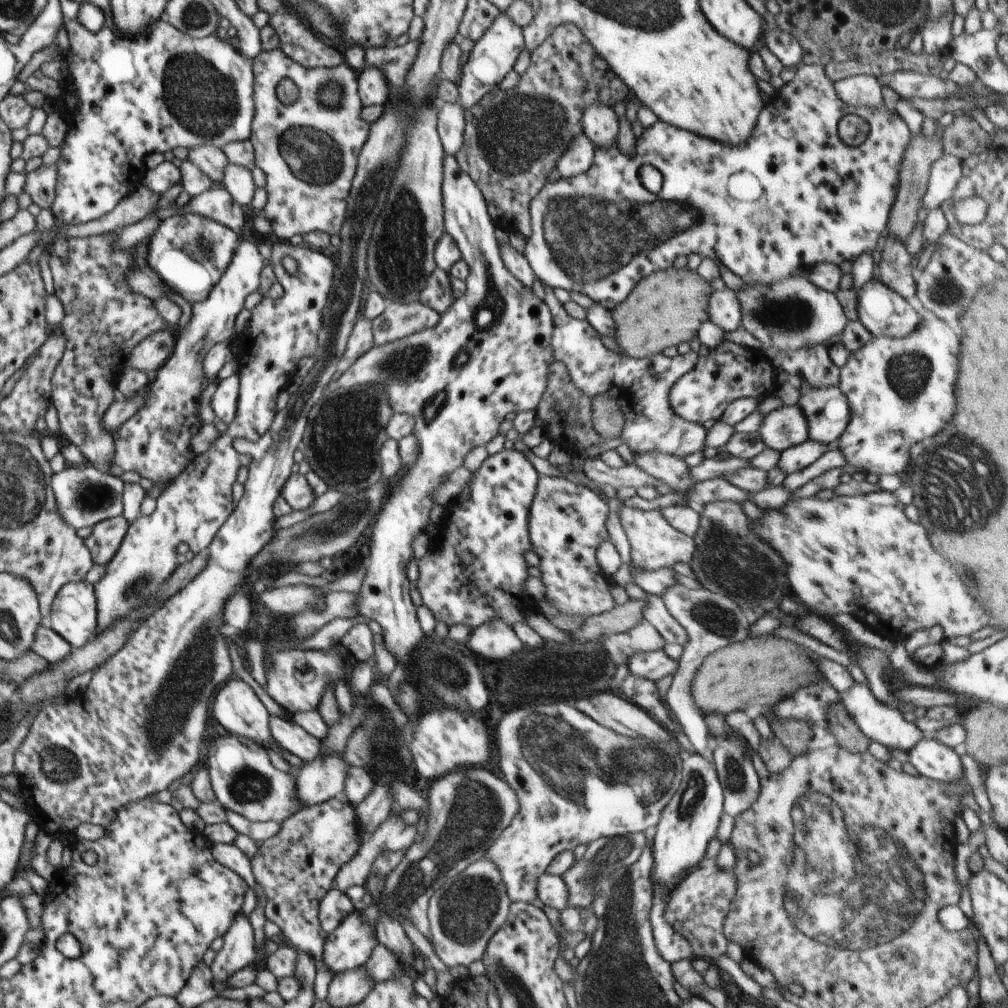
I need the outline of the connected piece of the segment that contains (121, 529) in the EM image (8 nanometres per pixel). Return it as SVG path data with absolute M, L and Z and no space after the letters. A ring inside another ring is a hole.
M122 515L105 519L92 528L92 534L83 542L92 554L94 564L108 564L120 549L128 531L129 523Z

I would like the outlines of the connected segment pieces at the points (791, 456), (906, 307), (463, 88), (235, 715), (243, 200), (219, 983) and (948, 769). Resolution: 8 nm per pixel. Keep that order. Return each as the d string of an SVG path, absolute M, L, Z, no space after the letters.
M807 439L799 445L783 450L777 467L787 476L816 462L832 446Z
M874 277L860 289L858 300L859 321L874 337L907 337L915 332L915 328L919 326L926 315L919 311L919 307L914 301L901 297L878 280L877 277Z
M500 12L492 20L490 28L484 32L480 40L475 42L468 61L462 67L461 80L457 86L458 104L462 106L462 110L467 111L468 108L474 108L494 86L499 86L502 78L512 70L524 47L523 29L518 24L514 24L506 12Z
M236 677L229 679L218 690L213 700L212 716L221 725L221 731L229 735L250 738L250 740L254 740L254 742L265 748L269 748L276 743L270 733L269 723L271 716L268 714L266 706L262 704L260 698L256 696L256 692L244 680Z
M229 163L222 176L224 190L240 205L251 205L255 193L252 172L246 166Z
M238 912L234 916L232 926L223 935L224 945L217 952L211 964L213 974L213 989L222 992L228 984L228 978L242 970L256 960L256 950L254 950L254 936L250 920L244 912Z
M926 736L908 751L909 762L920 775L938 782L956 782L964 776L959 750Z

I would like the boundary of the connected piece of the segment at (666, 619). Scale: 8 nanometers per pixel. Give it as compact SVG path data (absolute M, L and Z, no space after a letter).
M649 596L642 616L656 628L666 643L684 647L688 642L686 630L670 615L660 596Z

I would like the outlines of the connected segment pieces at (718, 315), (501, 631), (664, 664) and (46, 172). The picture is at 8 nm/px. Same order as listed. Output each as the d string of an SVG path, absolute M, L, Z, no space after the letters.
M726 287L723 291L714 291L709 298L709 320L726 332L741 326L741 304L737 292Z
M492 618L478 626L465 644L476 657L481 656L486 660L506 660L514 652L526 648L512 626L500 618Z
M664 650L638 652L627 658L629 672L640 678L656 682L665 676L675 674L678 662L664 654Z
M56 163L52 166L40 166L38 170L26 174L26 180L22 192L30 196L30 200L40 207L40 209L50 209L52 202L56 198Z

